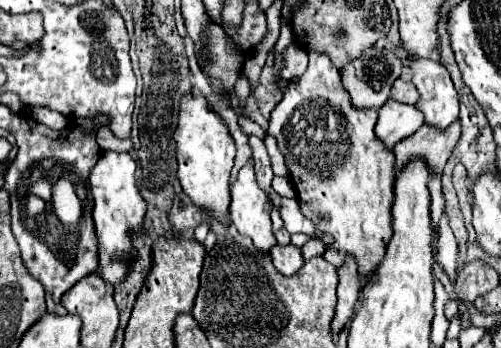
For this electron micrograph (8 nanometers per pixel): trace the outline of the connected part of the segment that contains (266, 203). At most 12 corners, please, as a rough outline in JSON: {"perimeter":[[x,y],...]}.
{"perimeter":[[253,163],[231,185],[229,215],[259,251],[277,245]]}

